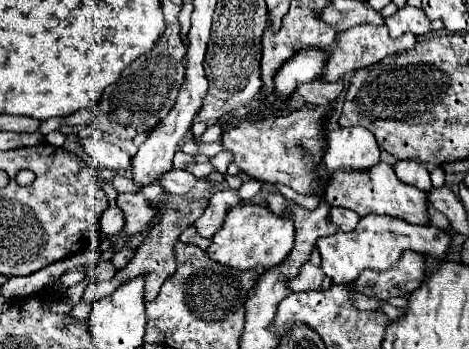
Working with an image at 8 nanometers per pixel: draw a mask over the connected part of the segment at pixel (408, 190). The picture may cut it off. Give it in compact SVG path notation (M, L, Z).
M379 161L375 167L363 169L363 171L355 171L355 169L333 171L327 181L327 187L325 187L325 197L331 205L347 207L347 209L359 213L359 217L375 213L375 215L399 217L399 219L411 221L415 225L423 225L429 221L427 209L425 209L427 195L421 193L417 187L399 181L397 175L393 173L393 167L383 161Z

